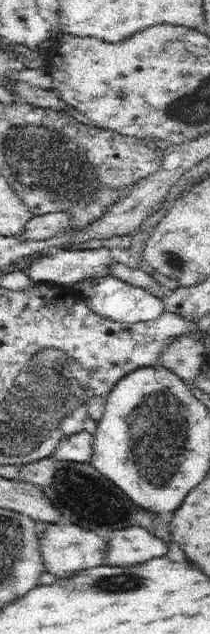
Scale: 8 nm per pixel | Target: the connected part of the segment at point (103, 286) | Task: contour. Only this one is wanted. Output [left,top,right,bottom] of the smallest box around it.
[74,275,167,323]

